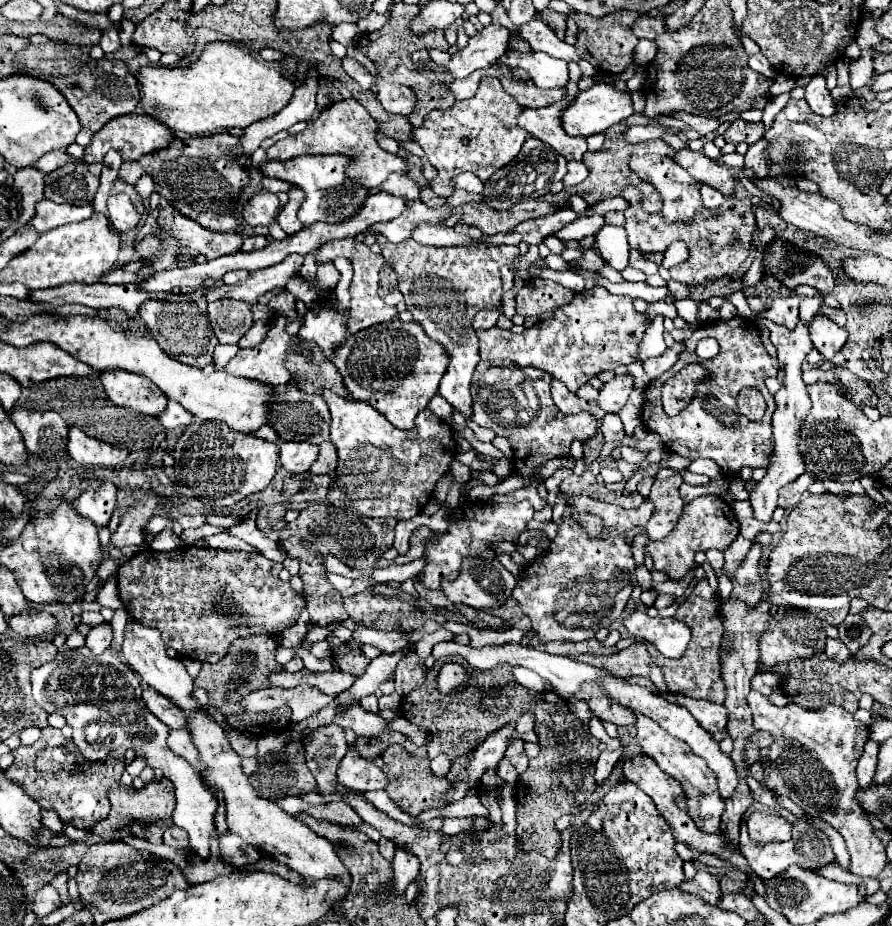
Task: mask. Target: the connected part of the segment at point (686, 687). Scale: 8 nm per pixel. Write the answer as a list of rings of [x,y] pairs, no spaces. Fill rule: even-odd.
[[[702,578],[692,588],[690,596],[678,606],[674,618],[682,620],[684,624],[690,626],[692,640],[690,640],[684,656],[678,660],[670,660],[670,658],[662,656],[656,648],[648,646],[648,652],[654,660],[654,664],[660,666],[660,670],[664,672],[664,680],[672,692],[680,692],[680,694],[690,696],[690,698],[702,698],[702,700],[714,702],[714,704],[724,704],[726,684],[722,680],[720,660],[718,660],[718,646],[720,646],[722,634],[724,634],[724,626],[720,620],[720,596],[718,596],[718,592],[714,592],[710,588],[706,578]]]

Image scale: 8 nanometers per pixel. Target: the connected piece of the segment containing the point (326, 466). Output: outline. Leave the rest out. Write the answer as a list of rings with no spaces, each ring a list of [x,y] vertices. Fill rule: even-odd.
[[[330,440],[328,442],[322,442],[320,444],[320,456],[316,458],[316,462],[310,468],[310,472],[312,474],[328,474],[328,472],[334,472],[336,470],[336,462],[338,462],[338,456],[336,456],[334,444]]]

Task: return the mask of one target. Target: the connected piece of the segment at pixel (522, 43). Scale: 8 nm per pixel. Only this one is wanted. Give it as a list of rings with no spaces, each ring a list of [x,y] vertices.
[[[512,32],[510,42],[508,42],[508,50],[518,50],[518,52],[524,52],[524,54],[532,52],[530,44],[526,42],[526,38],[522,38],[522,34],[520,34],[520,32]]]

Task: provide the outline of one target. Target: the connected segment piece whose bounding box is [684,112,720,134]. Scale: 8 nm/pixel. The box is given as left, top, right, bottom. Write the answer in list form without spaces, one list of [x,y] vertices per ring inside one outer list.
[[[684,112],[684,122],[690,124],[698,134],[708,134],[712,130],[718,128],[718,120],[710,120],[710,118],[704,118],[704,116],[694,116],[694,114],[688,114]]]

